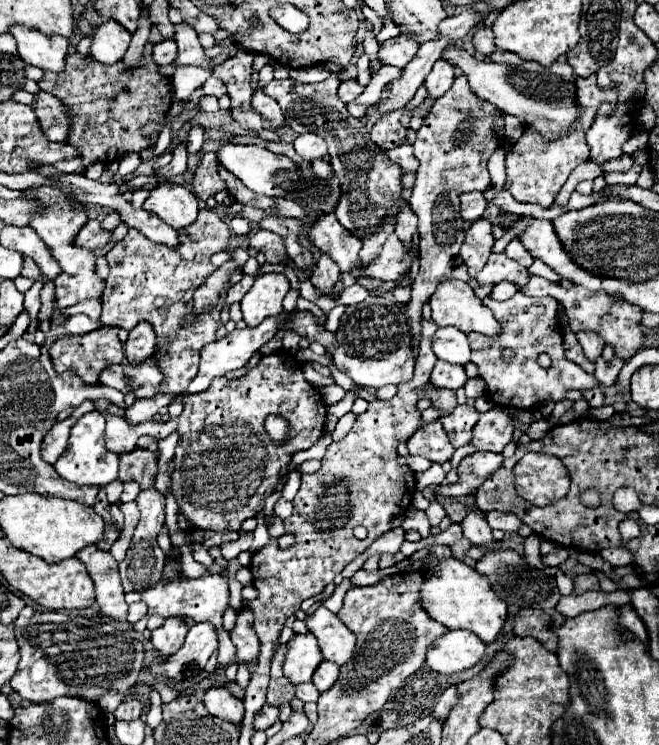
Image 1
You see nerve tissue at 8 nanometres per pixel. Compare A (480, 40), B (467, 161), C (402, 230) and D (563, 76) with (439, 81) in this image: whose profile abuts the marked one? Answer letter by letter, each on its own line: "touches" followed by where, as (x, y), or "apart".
A: apart
B: touches (446, 91)
C: apart
D: touches (448, 62)

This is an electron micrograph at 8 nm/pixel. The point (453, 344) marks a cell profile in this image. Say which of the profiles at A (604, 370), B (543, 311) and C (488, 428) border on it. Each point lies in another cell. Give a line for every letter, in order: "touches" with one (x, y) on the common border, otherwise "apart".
A: apart
B: touches (469, 346)
C: apart

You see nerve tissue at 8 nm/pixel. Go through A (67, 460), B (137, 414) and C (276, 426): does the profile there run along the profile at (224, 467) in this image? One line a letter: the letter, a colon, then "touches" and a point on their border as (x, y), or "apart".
A: touches (104, 439)
B: touches (137, 422)
C: touches (269, 434)

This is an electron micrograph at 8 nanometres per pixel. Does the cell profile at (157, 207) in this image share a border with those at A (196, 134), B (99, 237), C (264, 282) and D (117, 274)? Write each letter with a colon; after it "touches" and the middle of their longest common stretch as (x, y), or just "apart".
A: apart
B: apart
C: apart
D: touches (193, 221)

